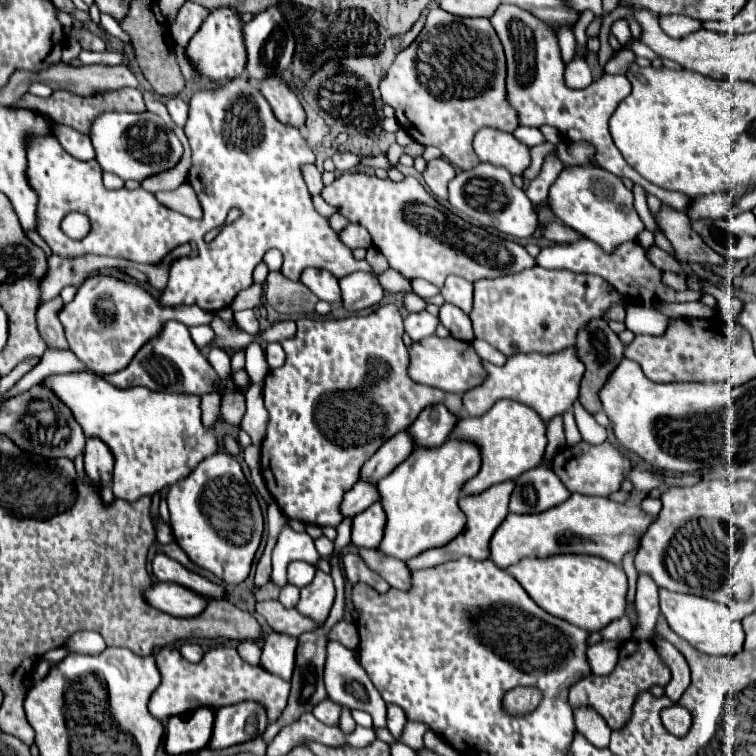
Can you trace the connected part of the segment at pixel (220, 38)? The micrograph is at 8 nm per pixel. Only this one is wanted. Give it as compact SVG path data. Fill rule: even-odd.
M218 7L212 9L194 39L188 43L186 51L192 63L200 67L202 77L210 77L214 81L222 79L234 79L244 73L246 69L246 47L244 47L244 35L242 35L244 23L240 21L236 9L230 7Z

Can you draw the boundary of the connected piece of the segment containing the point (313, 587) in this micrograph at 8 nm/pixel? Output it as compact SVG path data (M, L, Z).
M318 569L314 581L300 589L300 601L298 601L296 609L304 617L308 617L314 623L322 625L328 619L328 613L330 613L330 607L332 607L332 599L334 599L332 577L330 577L330 573L324 573L324 571Z

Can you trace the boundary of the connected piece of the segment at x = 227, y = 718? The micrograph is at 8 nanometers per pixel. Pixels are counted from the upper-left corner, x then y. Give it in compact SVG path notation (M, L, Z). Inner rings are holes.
M242 701L216 711L214 733L208 743L212 749L224 749L236 743L250 741L264 733L268 725L266 709L254 701Z

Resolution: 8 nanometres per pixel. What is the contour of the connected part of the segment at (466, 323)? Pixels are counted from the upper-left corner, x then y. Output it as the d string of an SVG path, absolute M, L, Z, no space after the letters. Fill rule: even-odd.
M444 303L440 307L440 321L452 333L454 339L460 339L460 341L466 341L466 343L474 339L470 317L462 309L458 309L456 305Z

